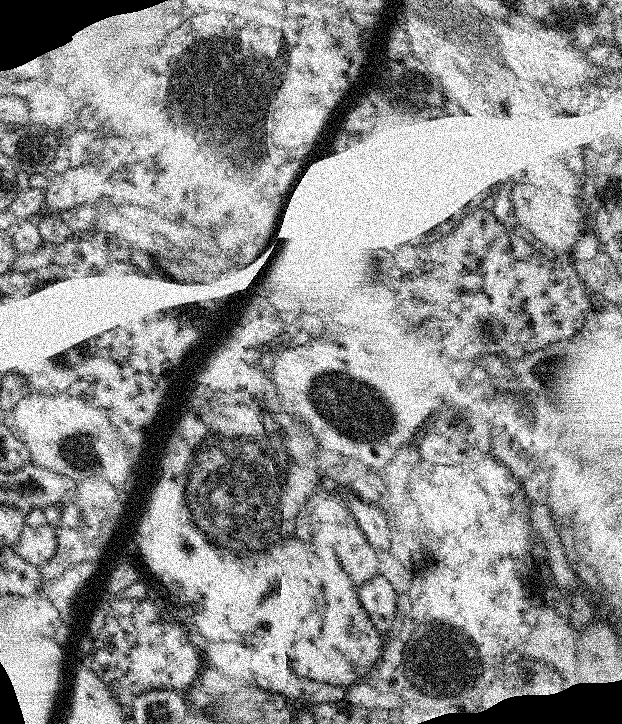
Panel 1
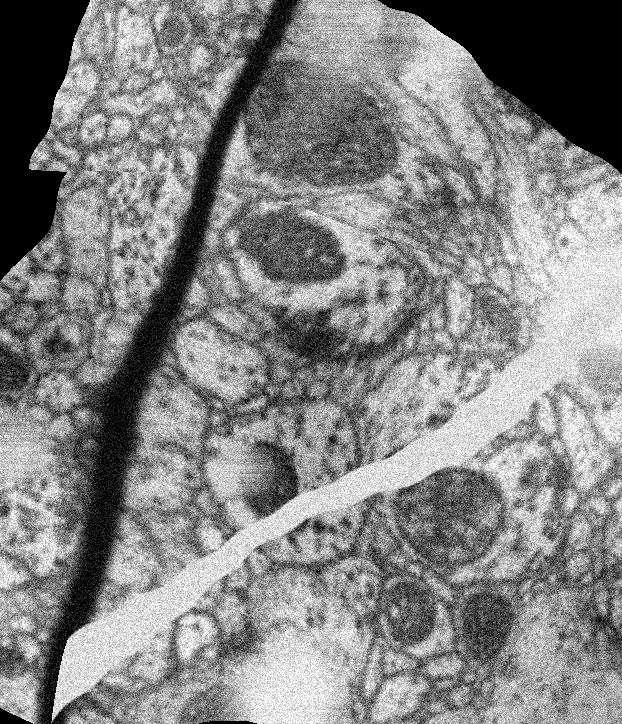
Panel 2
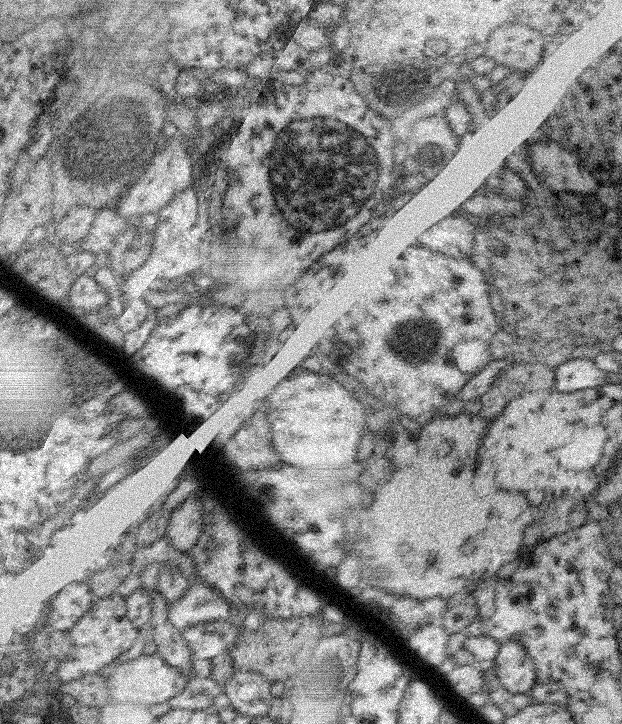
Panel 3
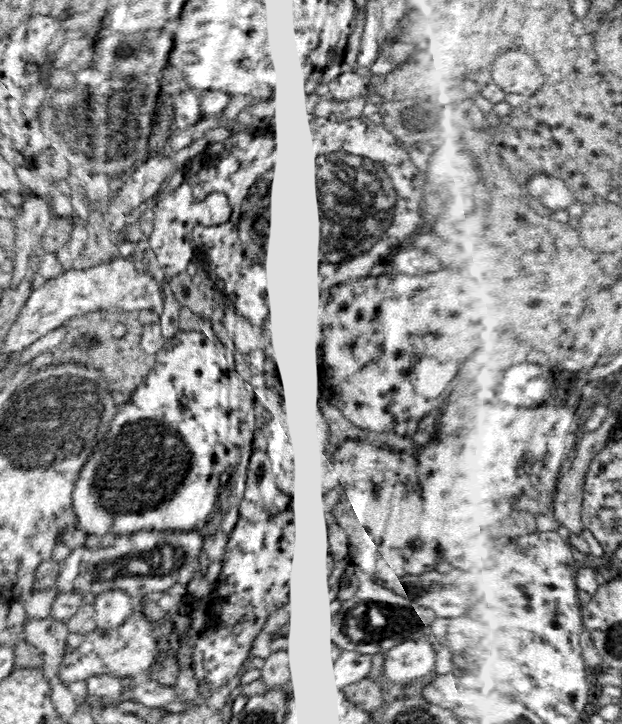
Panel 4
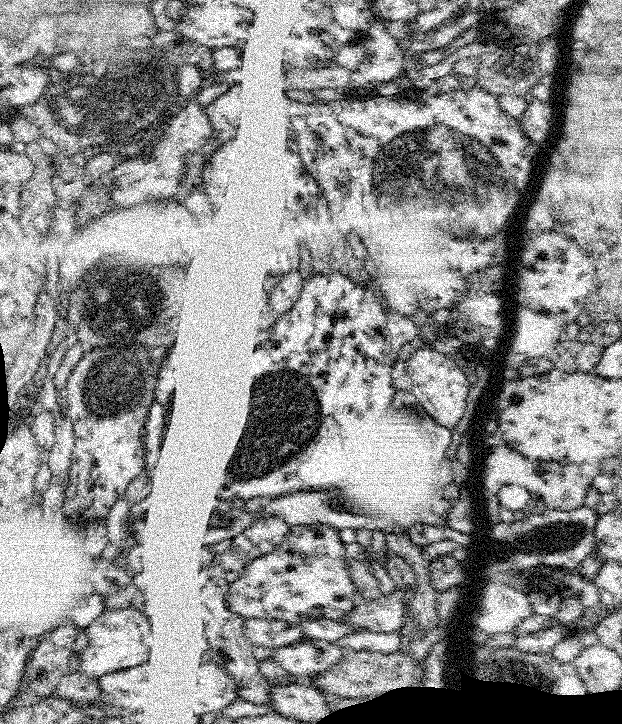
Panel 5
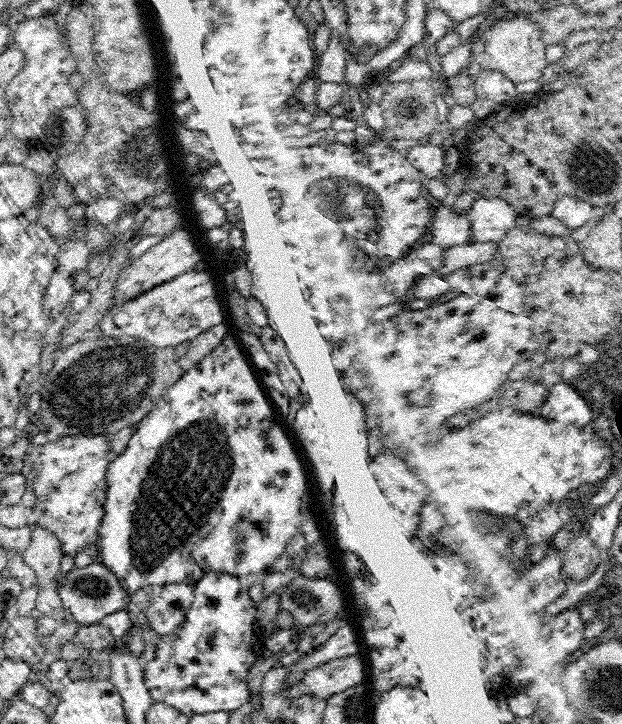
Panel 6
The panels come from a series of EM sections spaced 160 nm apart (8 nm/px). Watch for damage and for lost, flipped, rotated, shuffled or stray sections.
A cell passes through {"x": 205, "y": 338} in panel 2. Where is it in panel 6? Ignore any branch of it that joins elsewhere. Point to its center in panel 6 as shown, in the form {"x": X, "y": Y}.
{"x": 319, "y": 442}

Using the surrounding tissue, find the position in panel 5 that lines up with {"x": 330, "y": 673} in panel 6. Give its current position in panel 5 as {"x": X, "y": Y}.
{"x": 446, "y": 598}

